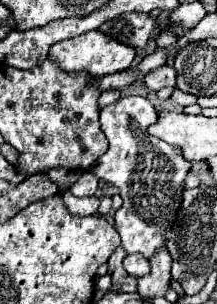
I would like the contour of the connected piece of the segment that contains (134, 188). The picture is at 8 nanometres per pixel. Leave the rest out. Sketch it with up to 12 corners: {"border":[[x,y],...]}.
{"border":[[156,109],[100,111],[108,151],[92,173],[120,189],[126,253],[164,245],[192,163],[152,137]]}

